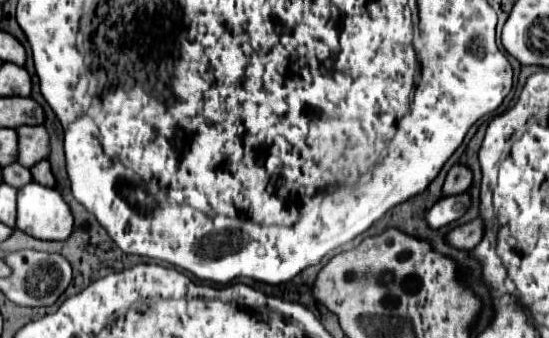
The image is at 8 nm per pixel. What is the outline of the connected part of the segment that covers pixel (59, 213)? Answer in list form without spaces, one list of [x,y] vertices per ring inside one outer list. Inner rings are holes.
[[[33,181],[19,189],[17,229],[43,241],[65,241],[73,231],[73,215],[57,189]]]

